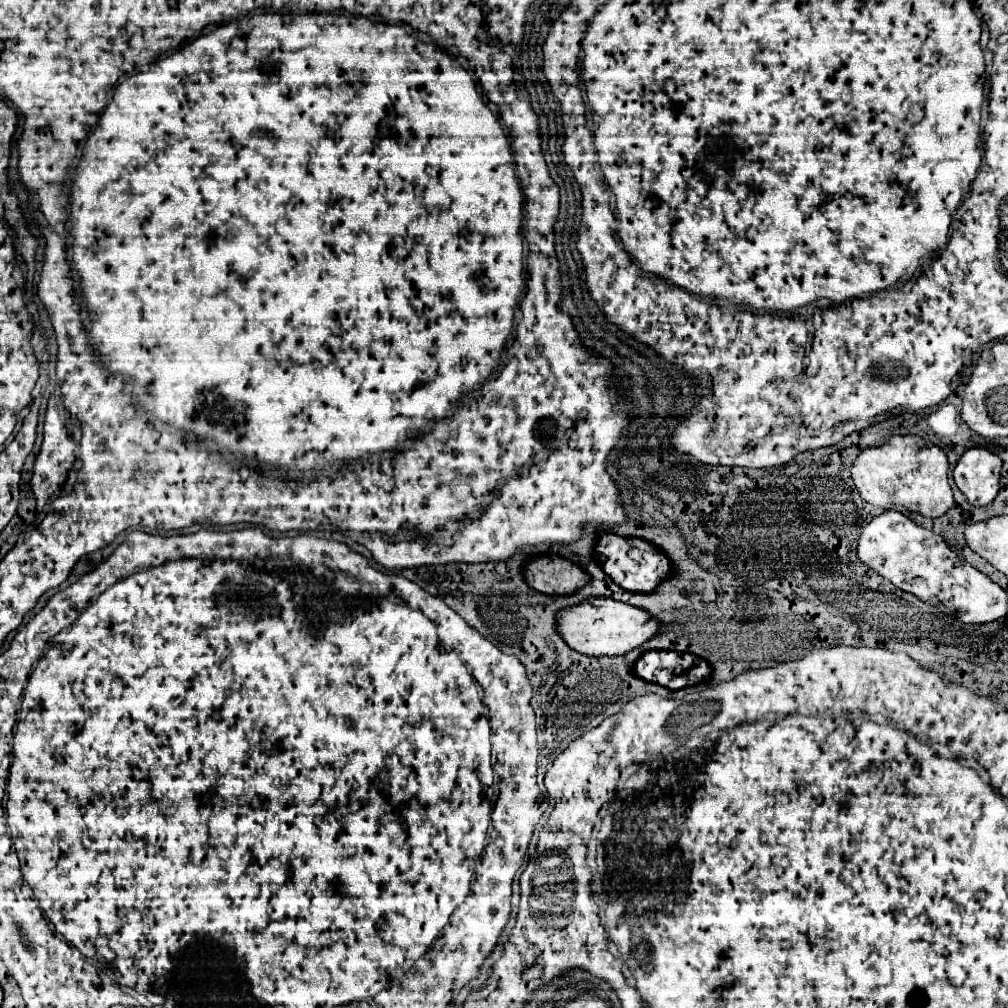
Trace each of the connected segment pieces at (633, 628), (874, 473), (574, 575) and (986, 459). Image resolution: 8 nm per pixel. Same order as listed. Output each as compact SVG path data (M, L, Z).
M592 598L558 614L558 632L564 642L586 656L624 656L640 644L656 638L662 632L662 622L648 616L650 612L626 602L608 598Z
M892 436L886 444L864 450L850 472L860 496L868 504L880 506L884 510L904 506L910 512L938 518L954 506L954 494L948 484L946 452L918 436Z
M544 554L532 558L526 564L526 582L542 594L570 596L586 586L590 582L590 576L578 564L562 556Z
M970 448L954 468L954 484L974 506L990 504L1000 486L1002 460L988 448Z

